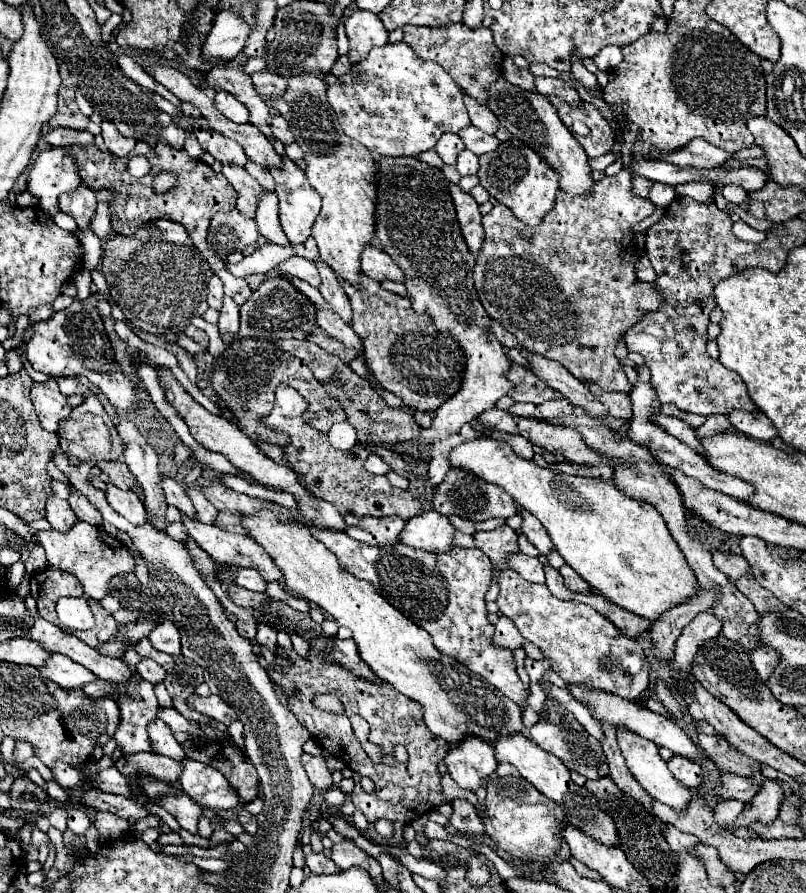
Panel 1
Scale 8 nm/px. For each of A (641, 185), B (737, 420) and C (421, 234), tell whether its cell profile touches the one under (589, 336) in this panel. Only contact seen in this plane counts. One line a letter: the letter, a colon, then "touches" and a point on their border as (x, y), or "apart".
A: touches (634, 191)
B: apart
C: touches (477, 292)

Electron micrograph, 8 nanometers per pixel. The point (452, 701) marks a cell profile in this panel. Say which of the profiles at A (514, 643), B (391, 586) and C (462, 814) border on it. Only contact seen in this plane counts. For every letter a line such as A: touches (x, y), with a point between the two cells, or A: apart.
A: apart
B: touches (411, 620)
C: apart

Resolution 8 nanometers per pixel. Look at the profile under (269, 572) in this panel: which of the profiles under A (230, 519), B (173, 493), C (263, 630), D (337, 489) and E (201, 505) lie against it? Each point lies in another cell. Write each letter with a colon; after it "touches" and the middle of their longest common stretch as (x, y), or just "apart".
A: touches (228, 530)
B: touches (188, 515)
C: apart
D: apart
E: touches (203, 522)

